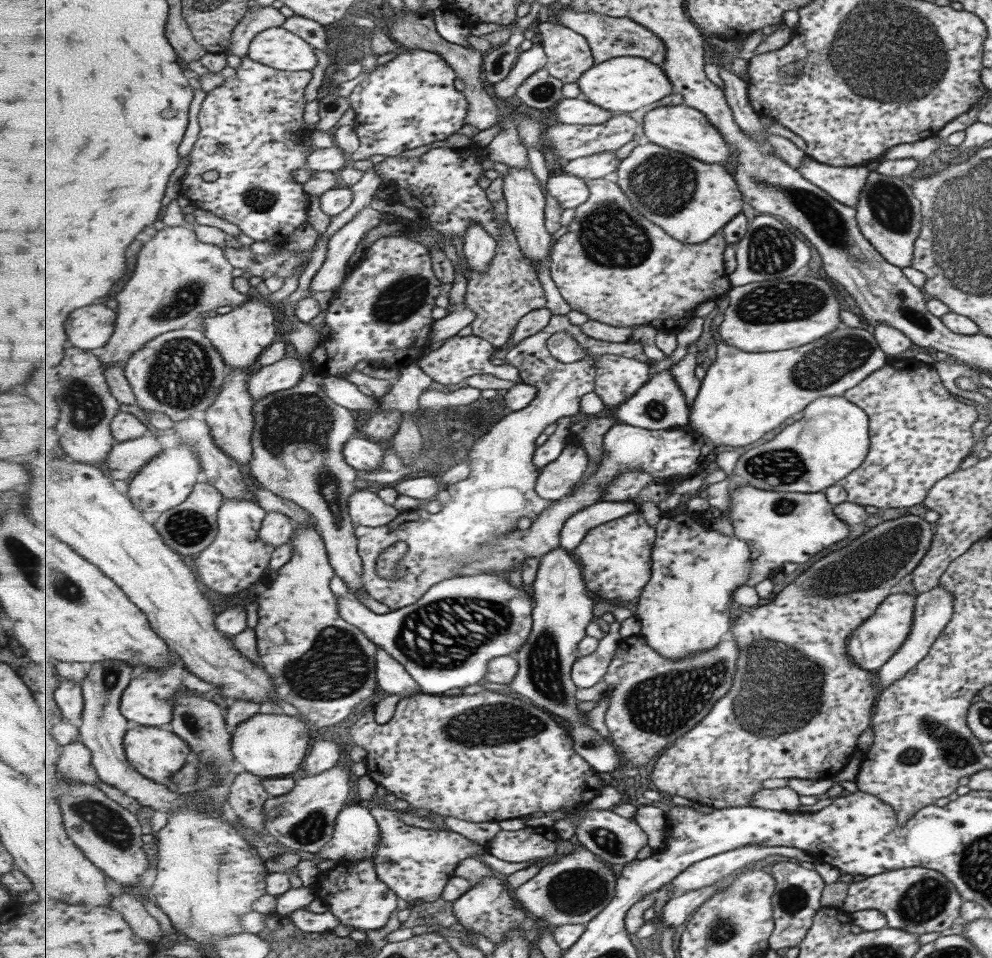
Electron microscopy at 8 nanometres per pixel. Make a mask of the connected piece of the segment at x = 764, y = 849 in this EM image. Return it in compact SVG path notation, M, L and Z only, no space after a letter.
M753 844L753 846L737 848L737 850L725 852L695 863L693 867L683 871L683 874L672 883L673 886L669 891L669 897L672 899L691 892L691 890L701 890L701 888L717 885L727 874L733 874L735 870L751 864L754 860L767 858L771 854L787 856L790 860L796 858L798 861L809 860L813 862L807 853L798 848L791 846L777 848L775 846L757 846L757 844Z

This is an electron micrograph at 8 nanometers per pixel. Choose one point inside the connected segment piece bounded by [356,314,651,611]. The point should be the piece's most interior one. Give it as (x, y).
(501, 489)

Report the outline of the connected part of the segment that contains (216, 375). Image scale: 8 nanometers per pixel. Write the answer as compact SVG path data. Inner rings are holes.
M187 326L166 332L147 343L124 365L124 374L137 395L137 404L151 413L167 414L175 422L203 417L219 398L227 363L204 330Z

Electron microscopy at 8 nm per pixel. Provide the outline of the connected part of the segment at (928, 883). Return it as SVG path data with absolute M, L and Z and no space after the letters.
M898 868L848 885L845 899L839 906L841 910L849 914L867 908L879 910L885 917L887 928L899 928L917 937L927 932L948 930L952 928L953 920L960 916L963 900L959 893L942 874L928 868Z

